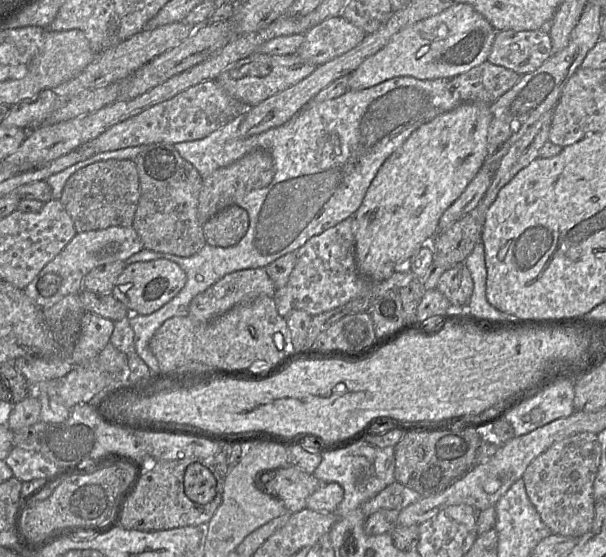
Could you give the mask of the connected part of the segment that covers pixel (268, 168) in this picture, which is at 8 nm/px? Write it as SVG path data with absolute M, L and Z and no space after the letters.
M254 150L229 166L219 168L202 180L198 201L198 219L204 225L216 213L235 204L250 191L268 186L275 175L274 161L265 150Z

